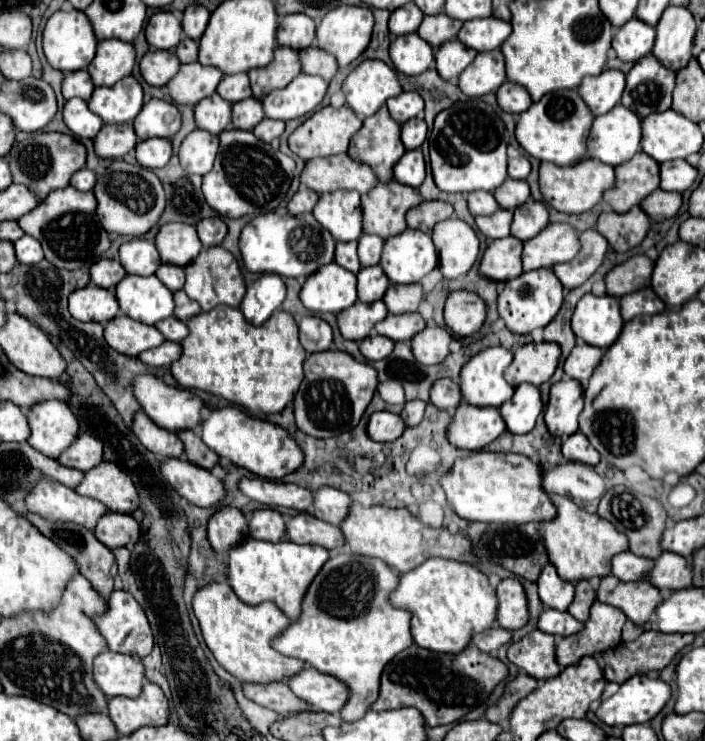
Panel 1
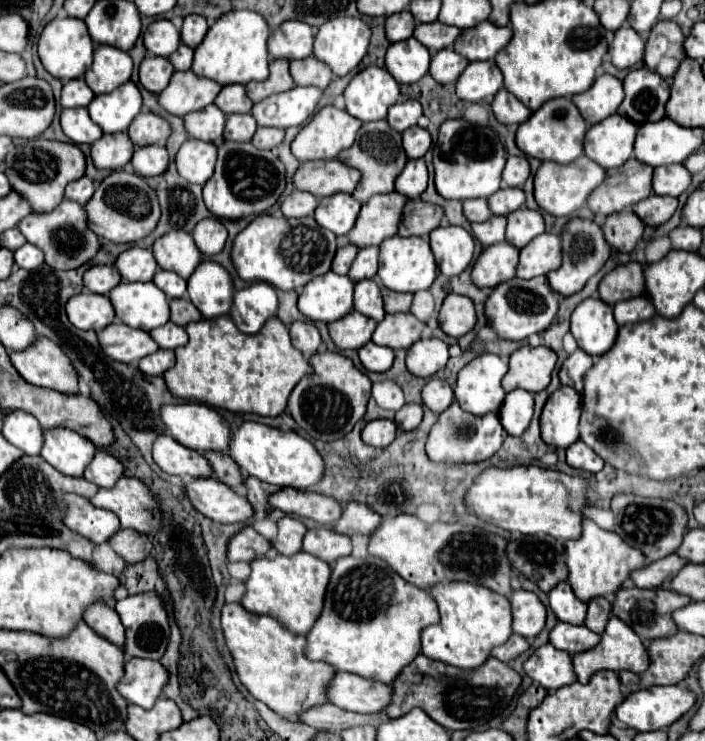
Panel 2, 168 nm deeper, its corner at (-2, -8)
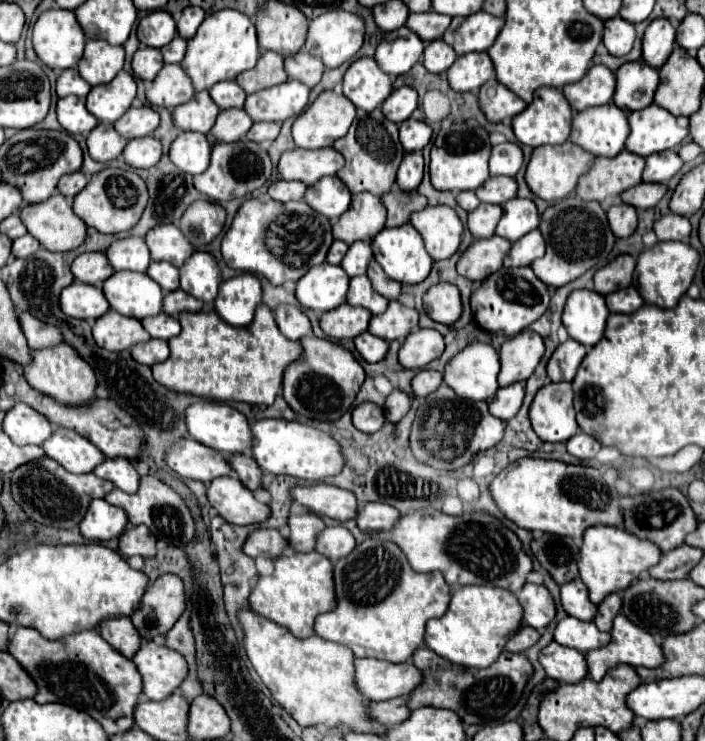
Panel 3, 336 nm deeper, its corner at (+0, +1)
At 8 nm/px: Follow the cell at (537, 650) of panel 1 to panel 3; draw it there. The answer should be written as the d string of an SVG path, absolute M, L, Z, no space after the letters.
M550 642L540 652L540 664L544 666L548 678L576 684L588 676L588 666L584 662L584 654L578 650L560 646L558 642Z

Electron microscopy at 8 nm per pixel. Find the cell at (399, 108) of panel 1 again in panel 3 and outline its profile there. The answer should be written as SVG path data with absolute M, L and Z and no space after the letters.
M402 86L402 88L396 88L382 104L382 112L388 120L400 124L404 120L410 118L410 114L416 110L418 106L418 94L414 88L410 86Z

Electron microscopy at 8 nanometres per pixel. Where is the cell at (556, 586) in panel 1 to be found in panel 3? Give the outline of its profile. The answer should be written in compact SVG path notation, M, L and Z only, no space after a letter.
M580 578L566 582L560 588L560 598L562 598L564 610L570 616L574 616L578 620L592 620L596 616L596 604L590 602L588 588L584 586L584 582L580 582Z

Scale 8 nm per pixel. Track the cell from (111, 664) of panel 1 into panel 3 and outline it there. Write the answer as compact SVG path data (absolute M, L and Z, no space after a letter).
M154 642L142 644L132 660L142 674L144 696L150 700L168 698L188 676L184 656L166 646L156 646Z

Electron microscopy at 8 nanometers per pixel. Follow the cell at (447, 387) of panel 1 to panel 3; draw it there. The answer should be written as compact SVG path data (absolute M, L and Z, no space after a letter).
M420 370L412 378L412 390L418 398L424 398L424 396L432 394L440 384L442 384L442 374L436 372L436 370Z

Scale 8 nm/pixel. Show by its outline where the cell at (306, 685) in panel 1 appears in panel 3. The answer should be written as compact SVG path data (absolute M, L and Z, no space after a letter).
M376 658L356 660L356 684L366 698L372 700L392 700L398 696L408 696L416 686L420 686L420 670L412 662L394 664Z

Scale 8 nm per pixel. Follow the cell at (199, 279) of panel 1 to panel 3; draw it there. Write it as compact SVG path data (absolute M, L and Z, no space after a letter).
M194 252L192 258L180 266L180 288L204 302L216 298L220 282L220 268L208 252Z

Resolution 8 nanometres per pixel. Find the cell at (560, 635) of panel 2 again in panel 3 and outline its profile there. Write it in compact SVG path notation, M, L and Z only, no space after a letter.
M564 618L562 622L558 622L556 632L554 632L554 640L562 646L574 648L582 654L596 650L596 648L604 648L610 642L610 634L602 632L596 628L594 622L584 622L578 618Z

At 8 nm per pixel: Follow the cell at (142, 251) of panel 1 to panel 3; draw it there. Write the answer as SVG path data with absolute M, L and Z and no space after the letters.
M136 236L114 240L106 250L106 258L116 272L118 270L146 272L146 268L150 264L148 246L146 246L144 238L136 238Z

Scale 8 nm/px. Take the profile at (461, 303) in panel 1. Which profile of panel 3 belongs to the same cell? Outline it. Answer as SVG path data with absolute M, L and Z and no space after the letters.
M440 282L424 294L424 310L434 322L452 326L462 314L460 292L456 286Z

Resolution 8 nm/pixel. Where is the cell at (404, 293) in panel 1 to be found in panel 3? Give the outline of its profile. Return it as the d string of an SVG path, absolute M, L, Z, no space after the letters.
M372 258L372 262L368 264L368 278L370 278L370 282L372 282L372 286L374 286L374 290L376 290L378 294L382 294L382 296L386 296L386 298L390 298L390 300L394 300L394 298L400 296L402 284L390 280L390 278L384 274L382 266L380 266L374 258Z

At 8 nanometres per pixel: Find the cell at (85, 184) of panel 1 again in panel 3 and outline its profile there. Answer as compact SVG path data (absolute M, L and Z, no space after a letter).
M72 172L72 174L66 174L60 178L58 182L58 190L66 196L66 198L74 198L84 186L88 184L86 176L82 172Z

